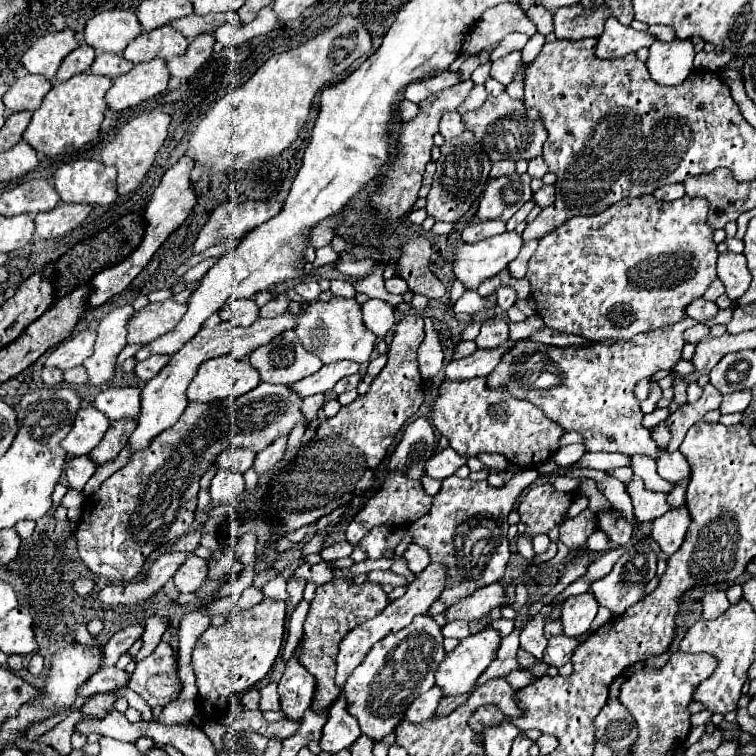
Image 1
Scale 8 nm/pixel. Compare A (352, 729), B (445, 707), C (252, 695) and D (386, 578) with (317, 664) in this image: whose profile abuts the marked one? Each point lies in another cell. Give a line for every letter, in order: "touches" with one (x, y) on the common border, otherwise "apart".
A: touches (335, 699)
B: apart
C: apart
D: touches (374, 583)

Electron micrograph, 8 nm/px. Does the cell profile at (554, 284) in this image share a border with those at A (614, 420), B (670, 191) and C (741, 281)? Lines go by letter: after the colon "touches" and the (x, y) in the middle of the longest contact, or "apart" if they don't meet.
A: touches (639, 333)
B: touches (666, 200)
C: touches (716, 265)

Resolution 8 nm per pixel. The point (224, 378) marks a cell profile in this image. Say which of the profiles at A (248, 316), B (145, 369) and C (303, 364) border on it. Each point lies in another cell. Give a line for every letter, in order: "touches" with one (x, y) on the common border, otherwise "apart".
A: apart
B: apart
C: touches (257, 371)

